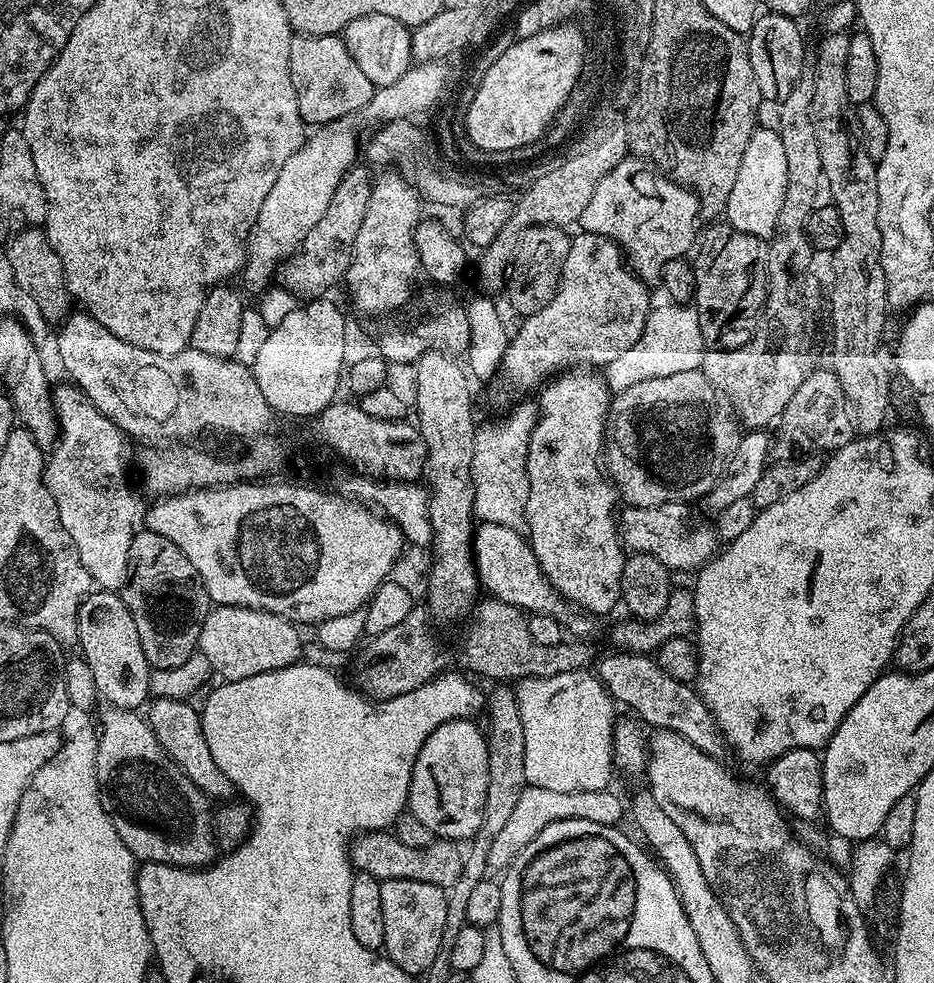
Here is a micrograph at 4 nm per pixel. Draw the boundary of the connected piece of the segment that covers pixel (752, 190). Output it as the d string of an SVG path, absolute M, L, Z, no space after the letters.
M757 126L750 134L750 142L744 145L746 154L742 154L742 166L738 166L738 178L734 178L734 190L730 190L730 202L723 215L728 216L727 223L735 231L768 240L776 229L782 198L786 198L786 153L775 127Z

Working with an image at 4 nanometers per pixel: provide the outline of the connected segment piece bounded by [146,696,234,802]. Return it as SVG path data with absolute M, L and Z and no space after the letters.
M157 696L147 705L146 719L162 750L166 750L168 757L186 774L186 778L190 778L190 782L194 782L194 786L198 786L198 790L209 801L231 801L234 796L232 780L219 768L218 762L214 762L214 754L210 754L210 745L206 743L206 734L202 730L200 713L195 707L192 709L190 704L187 699L175 700L172 697Z

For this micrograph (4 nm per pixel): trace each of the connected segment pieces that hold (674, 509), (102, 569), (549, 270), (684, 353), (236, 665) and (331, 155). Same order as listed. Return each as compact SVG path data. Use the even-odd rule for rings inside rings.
M666 502L649 508L625 507L618 516L618 535L629 553L652 555L662 566L673 573L692 572L704 567L717 555L718 537L715 527L704 520L692 521L692 512L687 503Z
M57 387L52 394L58 421L58 439L46 460L48 489L58 506L58 518L66 534L70 534L78 550L78 558L82 558L82 566L86 566L93 585L105 592L120 592L128 580L130 542L134 542L146 516L146 504L140 501L141 493L136 493L128 481L128 455L133 445L120 427L103 416L79 388L67 387Z
M545 224L515 245L506 277L506 293L508 304L517 312L517 317L533 316L550 302L550 298L554 298L556 287L560 284L562 262L566 262L566 254L570 250L570 236L564 232L567 231L563 227Z
M667 302L649 311L646 326L634 346L619 358L605 365L604 377L611 393L629 389L635 382L649 378L669 377L683 371L699 371L703 367L707 344L702 338L701 326L695 305L684 302Z
M227 606L213 607L209 612L206 622L202 626L198 651L206 656L216 676L220 675L225 681L250 678L254 674L266 674L270 670L285 668L297 663L300 656L301 629L292 621L263 612L257 608L229 608Z
M345 118L321 124L316 132L305 139L304 145L282 166L278 179L274 182L262 210L252 227L252 237L248 239L248 258L244 262L242 277L256 294L263 293L273 283L278 269L289 256L304 244L304 239L322 222L330 202L349 170L357 163L356 147L362 140L356 137L355 119Z

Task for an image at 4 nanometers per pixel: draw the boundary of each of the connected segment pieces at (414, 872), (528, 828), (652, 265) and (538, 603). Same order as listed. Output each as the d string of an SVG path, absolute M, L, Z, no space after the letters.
M388 830L365 832L353 839L350 844L352 867L356 872L370 874L381 882L394 878L410 878L414 882L430 882L448 890L458 881L463 872L465 853L460 852L459 843L443 838L433 839L430 846L406 846L395 834Z
M527 785L522 790L520 797L513 809L507 823L502 827L492 841L488 853L488 867L493 871L503 871L525 848L542 829L552 821L560 820L586 820L598 822L599 825L619 825L622 818L622 804L619 798L609 789L602 791L574 791L570 794L559 793L558 790L543 789Z
M629 158L618 162L594 186L594 195L578 224L583 231L605 236L624 253L633 272L645 284L655 285L664 274L666 262L687 257L698 240L696 223L701 223L700 200L691 187L678 184L657 170L651 160Z
M481 523L472 537L472 555L476 558L476 575L489 597L506 602L525 614L546 614L561 621L576 638L588 638L595 630L597 621L589 613L573 610L569 601L549 582L525 533L515 532L509 526Z

